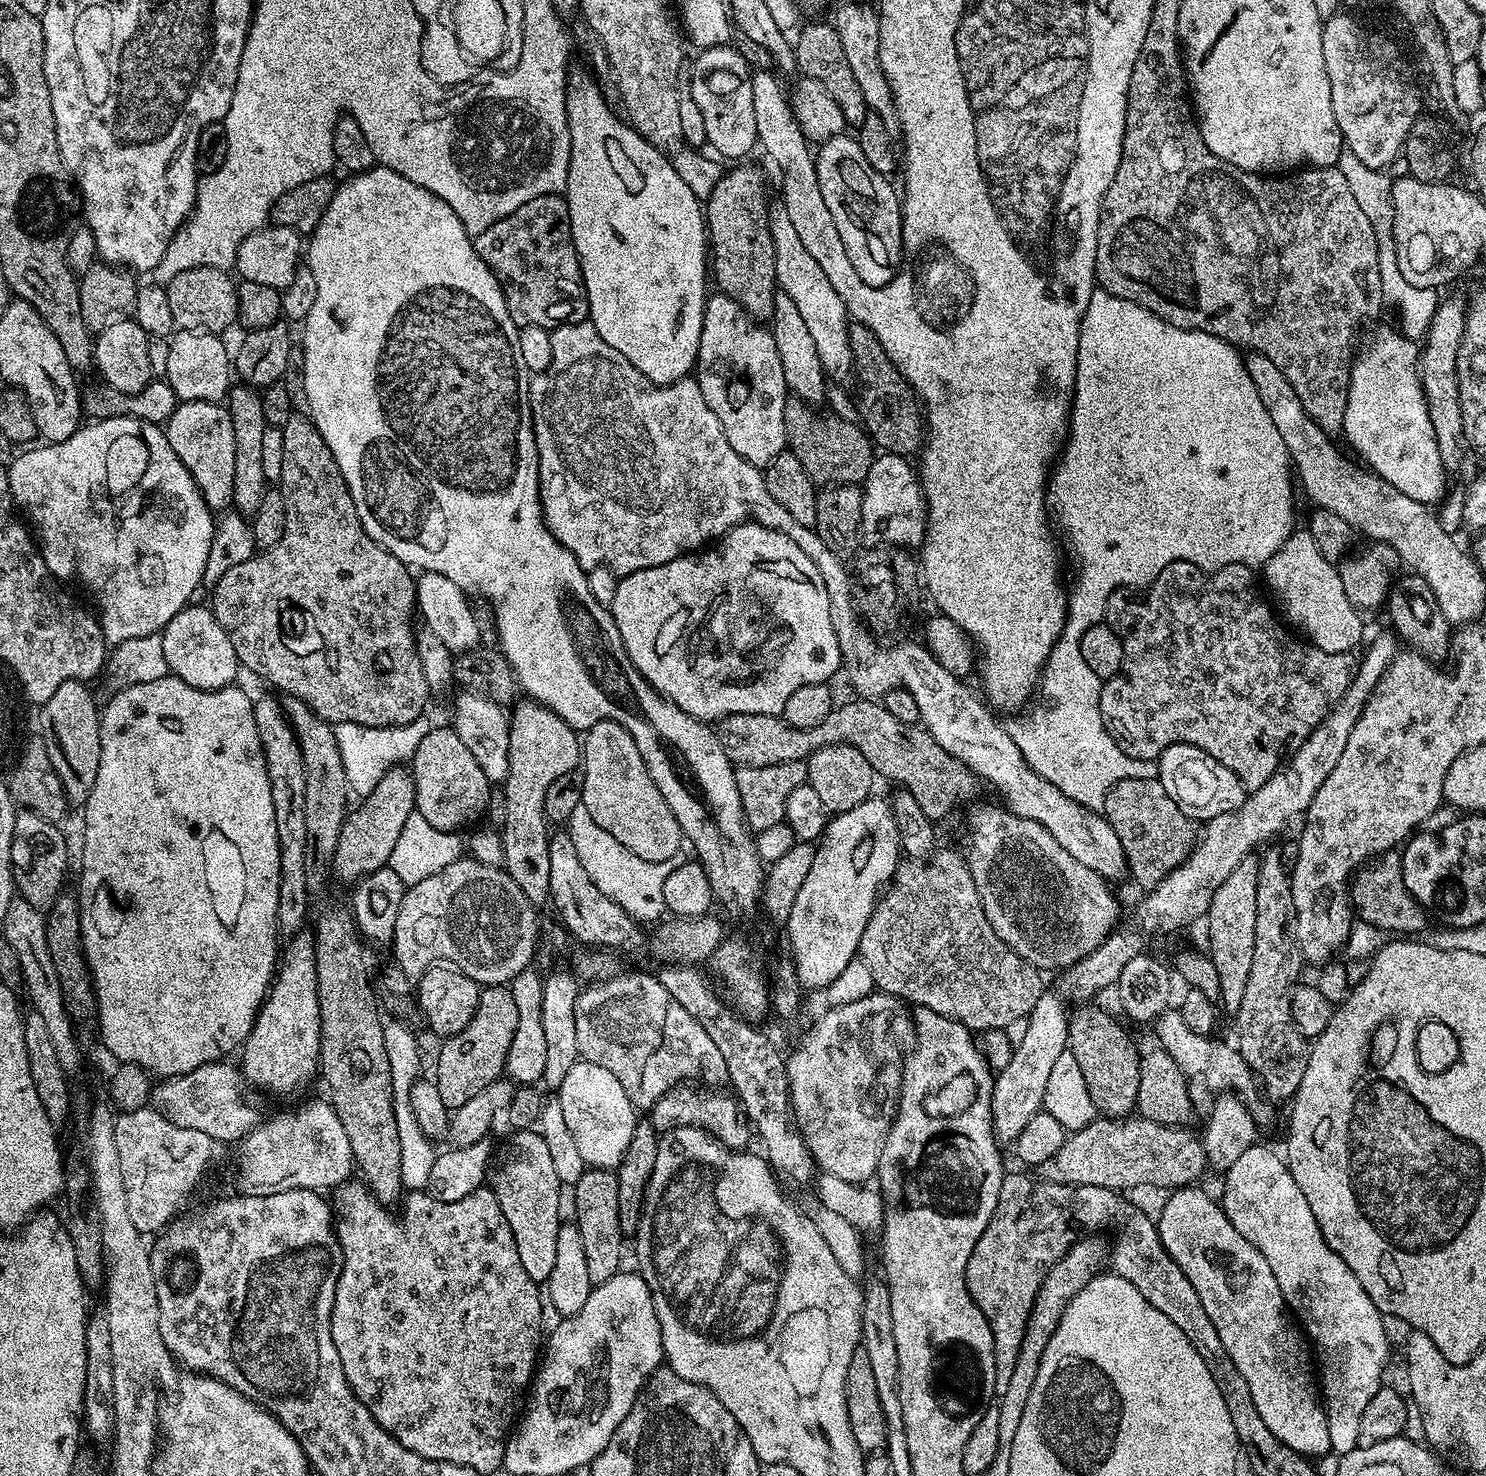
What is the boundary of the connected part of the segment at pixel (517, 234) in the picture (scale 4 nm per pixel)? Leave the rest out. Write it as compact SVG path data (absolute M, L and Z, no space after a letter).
M541 194L525 204L516 204L501 220L493 219L481 232L475 233L474 247L482 262L486 262L500 281L510 318L520 328L533 324L551 330L561 324L582 324L589 319L588 295L572 241L568 202L563 195Z

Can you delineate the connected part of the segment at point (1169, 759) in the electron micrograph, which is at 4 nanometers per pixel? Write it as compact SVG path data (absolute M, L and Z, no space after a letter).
M1171 744L1166 746L1158 757L1160 763L1160 773L1158 779L1166 794L1174 798L1174 802L1188 816L1193 818L1204 818L1213 811L1211 809L1216 804L1216 799L1224 792L1224 801L1221 802L1219 811L1221 813L1239 813L1246 797L1246 786L1222 767L1210 754L1198 750L1198 746L1193 744Z

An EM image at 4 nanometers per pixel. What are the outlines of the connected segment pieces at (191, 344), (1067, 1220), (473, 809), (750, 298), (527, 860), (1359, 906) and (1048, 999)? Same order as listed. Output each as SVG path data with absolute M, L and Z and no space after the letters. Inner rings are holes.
M176 330L168 340L170 355L164 376L173 388L177 401L208 400L220 402L228 395L234 368L230 363L230 348L223 344L215 332L189 332Z
M1012 1171L1005 1175L994 1214L964 1265L968 1293L988 1319L994 1338L997 1393L1010 1386L1028 1319L1048 1271L1076 1243L1083 1228L1100 1228L1120 1212L1119 1191L1102 1186L1055 1184L1033 1176Z
M431 727L410 761L415 809L439 832L456 832L476 821L490 800L490 781L451 727Z
M741 163L732 166L728 173L721 175L712 185L712 193L706 200L706 240L710 245L710 272L716 275L716 284L721 293L738 302L744 315L756 322L768 322L775 308L776 255L772 235L768 229L770 204L764 201L764 180L760 172L750 165Z
M524 700L513 707L513 714L509 715L508 729L508 776L503 781L504 788L504 816L502 818L502 830L500 829L501 851L503 863L508 876L519 886L519 890L534 906L547 903L549 899L550 880L550 841L546 836L547 819L544 814L544 802L546 787L555 778L562 774L575 771L582 758L582 746L579 735L575 729L569 727L564 720L558 718L547 708L532 700Z
M1389 850L1383 853L1371 866L1361 867L1355 873L1350 884L1350 892L1352 888L1350 904L1355 915L1363 923L1374 925L1375 928L1380 929L1381 933L1420 934L1428 916L1420 909L1423 908L1421 901L1417 900L1415 896L1411 896L1404 886L1400 857L1399 851ZM1372 866L1373 868L1368 868Z
M1042 994L1029 1013L1028 1028L1022 1036L1021 1044L1015 1045L1010 1062L993 1079L991 1092L992 1128L997 1139L1015 1141L1038 1111L1043 1107L1046 1085L1055 1062L1068 1048L1069 1015L1063 1004L1056 998Z

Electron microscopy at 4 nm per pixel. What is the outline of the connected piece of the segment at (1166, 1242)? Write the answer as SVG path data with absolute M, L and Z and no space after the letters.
M1185 1186L1169 1196L1156 1220L1162 1246L1194 1286L1206 1318L1214 1322L1214 1330L1218 1330L1226 1354L1230 1354L1230 1362L1246 1378L1262 1422L1270 1426L1274 1438L1305 1458L1329 1455L1332 1443L1328 1414L1318 1395L1317 1381L1312 1381L1314 1360L1284 1303L1282 1290L1278 1290L1278 1278L1274 1278L1270 1262L1234 1230L1223 1207L1203 1187Z

